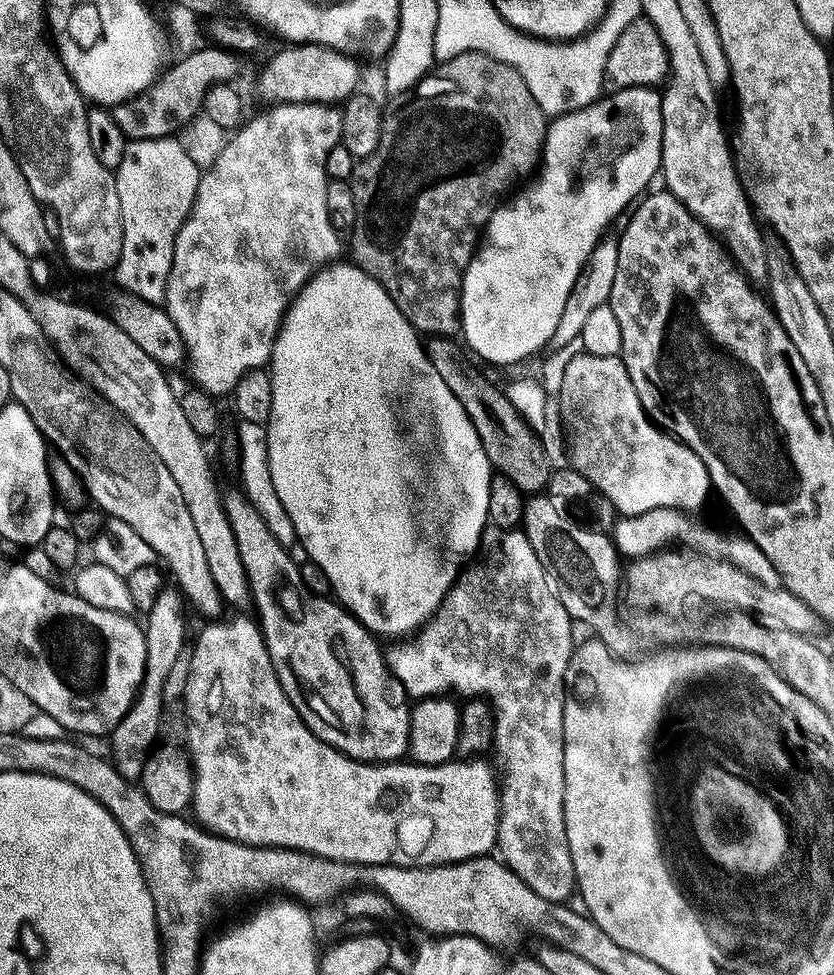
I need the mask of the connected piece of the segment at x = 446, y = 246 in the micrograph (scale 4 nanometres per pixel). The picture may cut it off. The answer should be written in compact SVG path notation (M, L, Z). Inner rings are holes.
M467 52L447 61L441 68L444 69L441 70L440 76L429 74L415 89L399 97L393 103L396 105L392 109L388 108L384 112L384 129L377 150L355 165L355 172L350 179L356 203L356 227L350 233L353 256L351 259L357 268L361 268L366 274L370 274L370 278L379 282L386 290L386 294L390 294L390 298L394 298L398 310L402 310L404 317L416 327L417 332L428 338L456 338L462 332L460 295L464 289L466 270L472 265L478 245L485 235L489 222L492 221L492 215L502 206L502 201L505 199L503 196L519 180L527 181L539 169L544 155L544 143L548 140L550 120L544 115L542 106L538 106L534 94L530 92L530 86L526 86L526 78L522 78L518 70L486 54Z

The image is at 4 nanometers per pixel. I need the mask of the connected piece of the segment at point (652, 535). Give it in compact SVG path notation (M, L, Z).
M659 508L651 511L650 514L635 517L625 517L619 522L616 532L614 531L614 543L617 552L621 557L631 559L636 562L643 557L653 556L659 551L667 549L669 546L682 545L687 549L696 551L707 558L716 560L725 560L744 571L752 579L756 579L758 583L776 586L781 583L778 570L772 565L772 560L766 558L766 554L762 554L762 550L758 545L747 537L734 538L722 532L718 532L714 528L702 526L692 519L687 518L687 513L674 508Z

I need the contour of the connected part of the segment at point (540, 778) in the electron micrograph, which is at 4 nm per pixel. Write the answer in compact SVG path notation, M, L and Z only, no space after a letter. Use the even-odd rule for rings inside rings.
M523 530L497 531L492 535L496 536L489 535L475 559L461 571L436 615L415 638L393 643L396 645L387 649L386 657L389 670L413 701L455 694L487 700L492 705L496 718L494 753L504 767L505 776L500 798L499 855L534 894L552 904L563 905L571 901L577 891L574 858L570 854L564 821L564 711L568 697L566 674L574 651L574 621L556 595L542 562L538 562L538 554L534 554L528 535Z

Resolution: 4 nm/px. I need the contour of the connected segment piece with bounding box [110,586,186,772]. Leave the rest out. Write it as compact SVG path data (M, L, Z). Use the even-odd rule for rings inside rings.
M165 587L160 593L158 602L154 602L154 610L146 614L148 628L148 672L144 675L144 686L136 699L135 706L128 712L116 731L111 733L110 748L120 748L120 756L124 756L124 768L144 768L150 753L157 747L161 739L160 723L165 719L166 705L163 698L163 687L170 675L170 670L179 656L186 652L184 638L186 636L186 624L184 622L184 608L186 601L175 587Z

